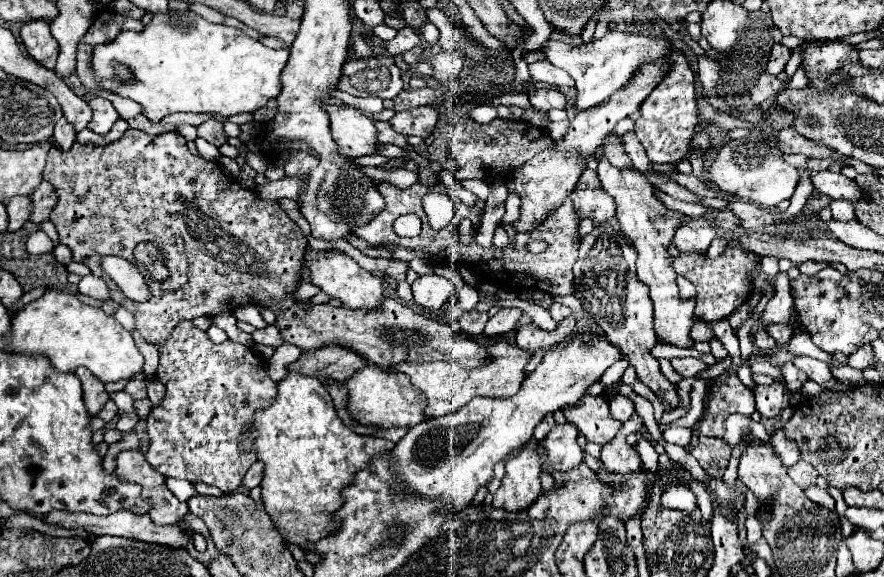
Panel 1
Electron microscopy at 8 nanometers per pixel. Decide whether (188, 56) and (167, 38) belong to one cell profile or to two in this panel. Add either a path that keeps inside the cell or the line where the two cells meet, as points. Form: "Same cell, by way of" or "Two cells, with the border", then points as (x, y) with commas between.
Same cell, by way of (181, 43)

